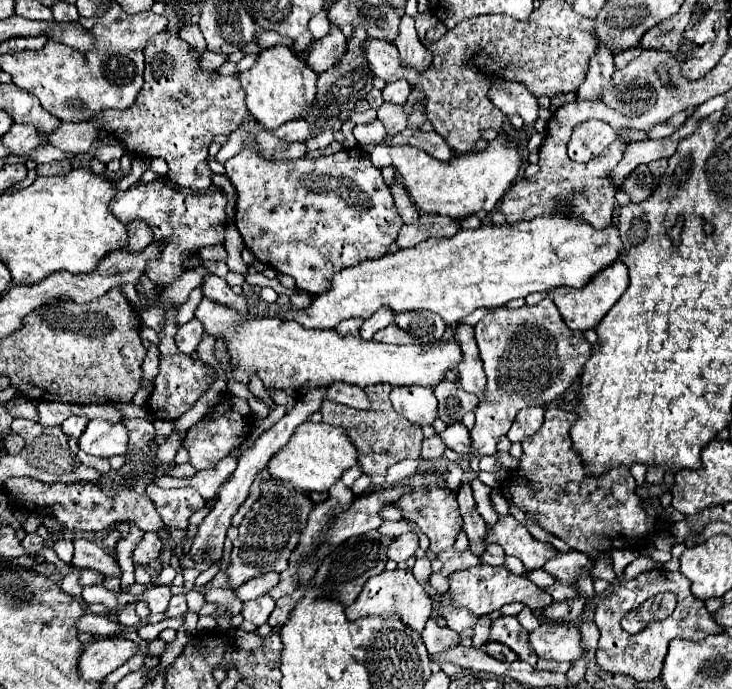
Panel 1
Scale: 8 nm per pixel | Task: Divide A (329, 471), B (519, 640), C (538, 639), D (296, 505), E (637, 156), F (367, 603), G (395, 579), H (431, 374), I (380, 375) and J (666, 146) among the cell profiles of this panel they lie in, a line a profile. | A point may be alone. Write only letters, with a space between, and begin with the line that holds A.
A
B
C
D
E J
F G
H I

